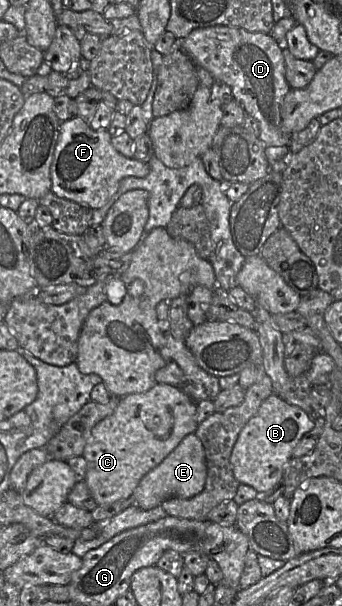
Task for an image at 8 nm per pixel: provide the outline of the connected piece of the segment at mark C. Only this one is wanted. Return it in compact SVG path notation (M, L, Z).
M155 384L144 393L122 397L114 412L97 423L85 445L82 456L87 462L84 481L98 506L129 498L141 479L158 466L190 433L198 428L197 402L169 384Z

